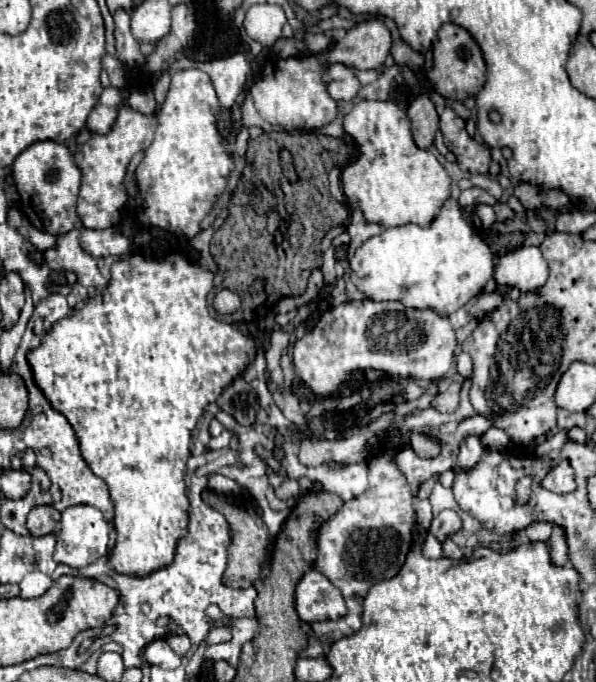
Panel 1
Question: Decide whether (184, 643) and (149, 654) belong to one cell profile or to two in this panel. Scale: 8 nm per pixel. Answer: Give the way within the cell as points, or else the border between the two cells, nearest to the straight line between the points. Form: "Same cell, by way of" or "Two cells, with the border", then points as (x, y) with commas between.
Two cells, with the border (165, 639), (168, 643), (168, 646), (170, 646), (170, 648), (172, 648), (172, 650), (174, 651), (174, 654), (182, 658)

